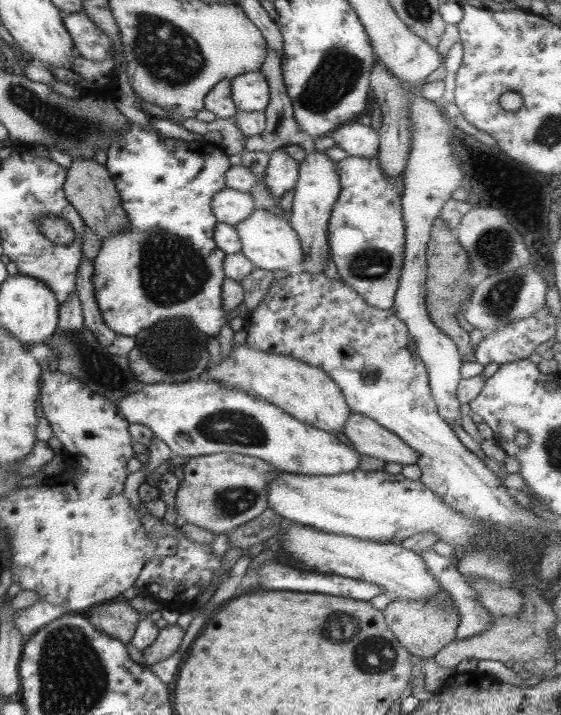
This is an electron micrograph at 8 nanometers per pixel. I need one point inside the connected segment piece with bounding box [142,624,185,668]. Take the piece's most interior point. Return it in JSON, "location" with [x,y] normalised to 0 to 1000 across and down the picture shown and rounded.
{"location":[301,895]}

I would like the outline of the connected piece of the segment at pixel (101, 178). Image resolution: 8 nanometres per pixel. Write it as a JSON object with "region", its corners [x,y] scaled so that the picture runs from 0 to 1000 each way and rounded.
{"region":[[[141,220],[132,222],[119,238],[112,266],[121,284],[143,299],[152,316],[157,316],[180,337],[193,330],[203,330],[207,324],[228,322],[228,301],[217,290],[219,281],[205,263],[205,255],[187,232],[171,224]]]}

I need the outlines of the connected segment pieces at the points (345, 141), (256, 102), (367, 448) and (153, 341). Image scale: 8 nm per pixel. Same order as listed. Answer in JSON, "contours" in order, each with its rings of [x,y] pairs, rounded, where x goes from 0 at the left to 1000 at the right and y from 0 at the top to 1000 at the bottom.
{"contours":[[[[631,169],[594,182],[588,190],[622,218],[670,221],[676,215],[676,185],[660,176]]],[[[460,99],[435,101],[414,110],[414,140],[422,154],[467,157],[481,143],[481,122],[471,105]]],[[[627,579],[613,593],[611,607],[622,613],[633,629],[688,648],[742,649],[745,631],[727,625],[709,608],[677,596],[656,582]]],[[[314,443],[282,449],[241,470],[246,481],[232,495],[226,495],[232,517],[242,530],[260,538],[285,536],[289,531],[319,536],[337,533],[339,529],[353,529],[371,515],[371,509],[378,508],[367,485],[376,471],[381,470],[367,469],[346,459],[335,445]]]]}

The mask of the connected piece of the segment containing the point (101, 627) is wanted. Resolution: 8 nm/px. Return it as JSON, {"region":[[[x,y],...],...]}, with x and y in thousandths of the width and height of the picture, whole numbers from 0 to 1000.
{"region":[[[214,836],[205,843],[169,848],[159,870],[169,881],[225,902],[239,891],[251,864],[253,860],[226,839]]]}

